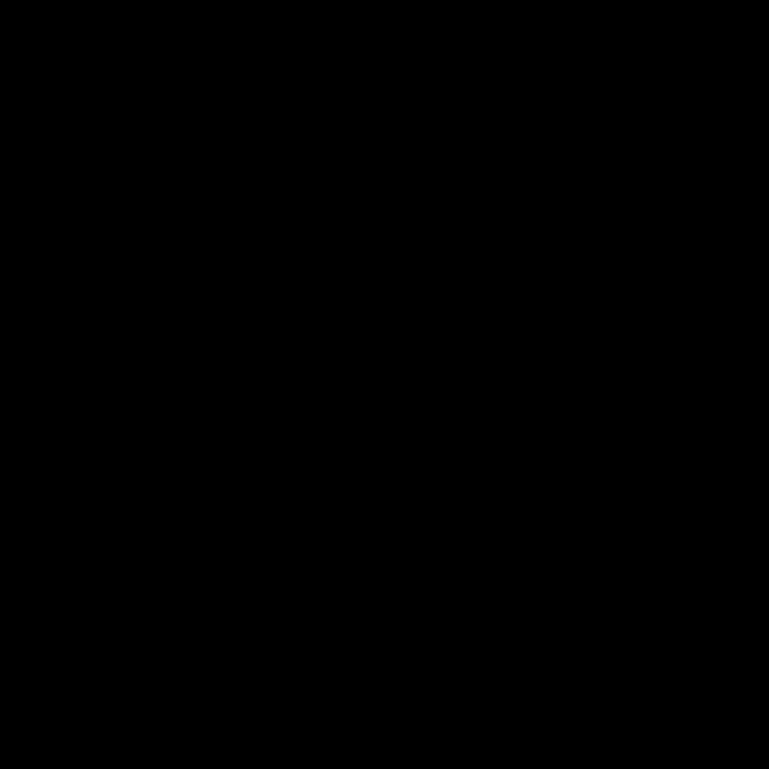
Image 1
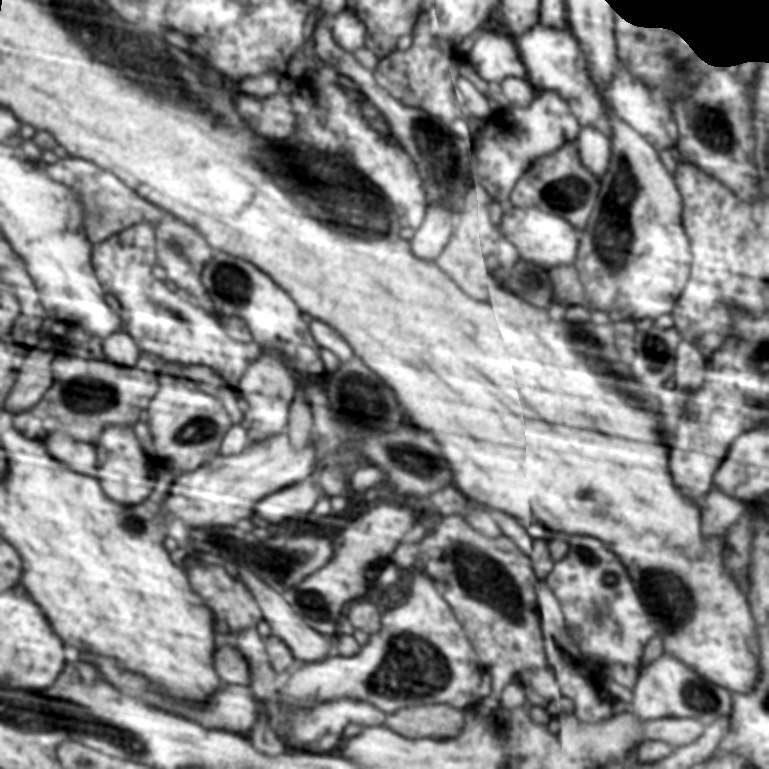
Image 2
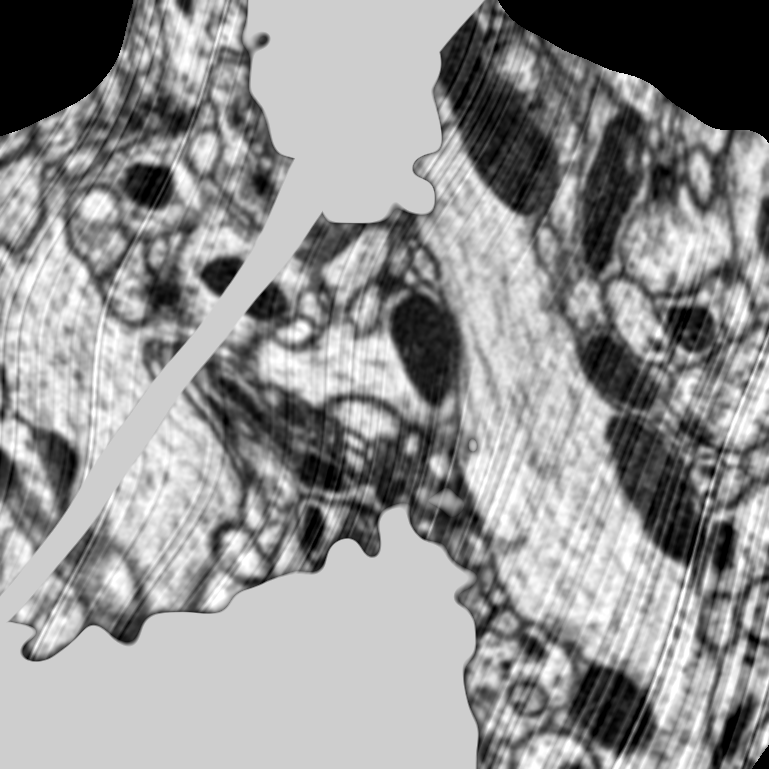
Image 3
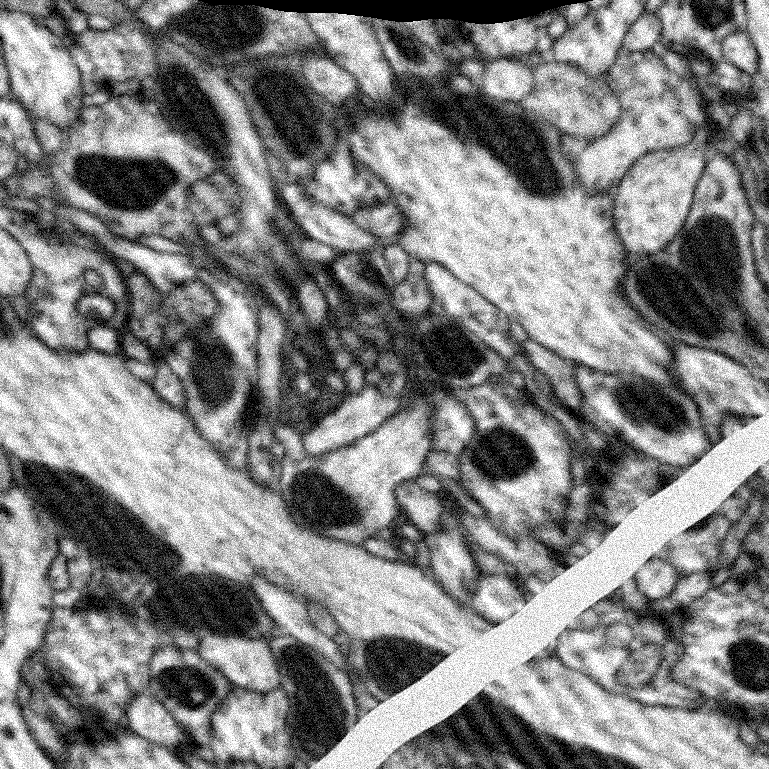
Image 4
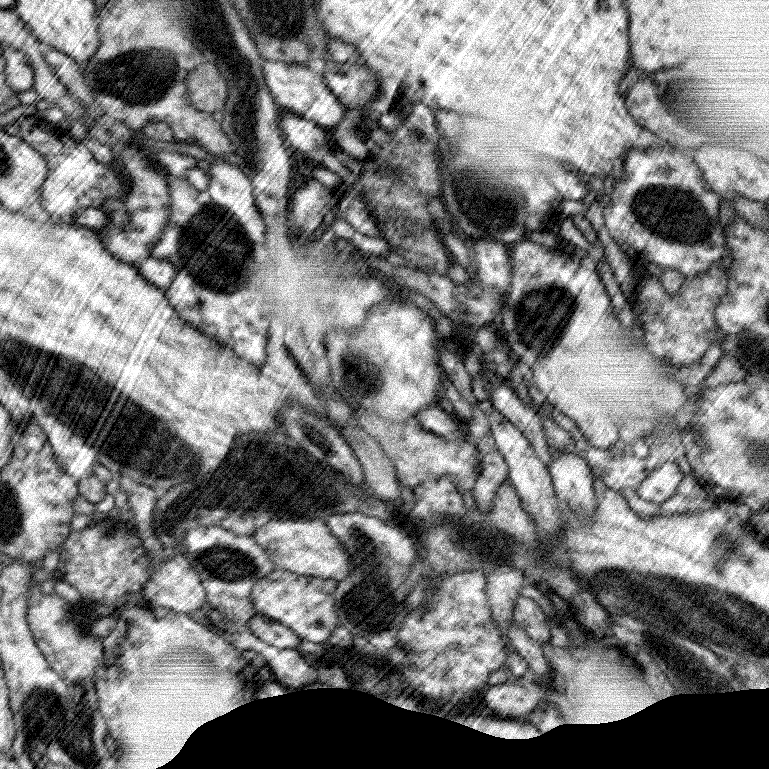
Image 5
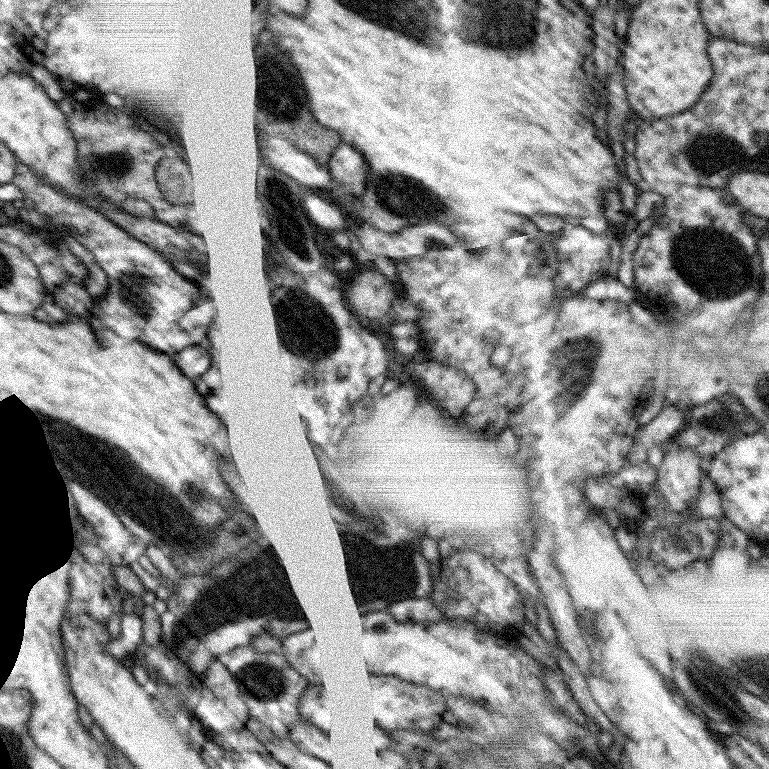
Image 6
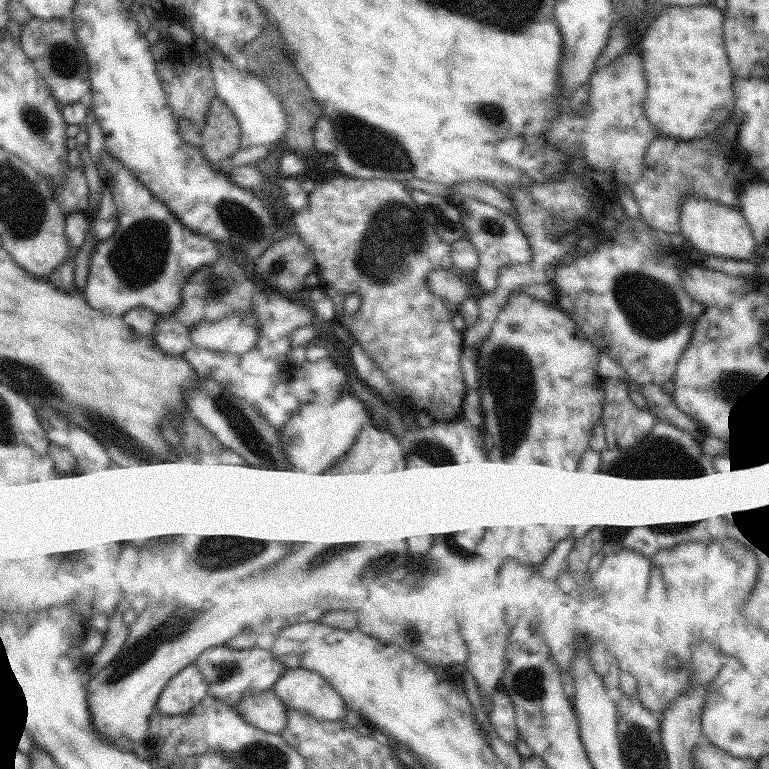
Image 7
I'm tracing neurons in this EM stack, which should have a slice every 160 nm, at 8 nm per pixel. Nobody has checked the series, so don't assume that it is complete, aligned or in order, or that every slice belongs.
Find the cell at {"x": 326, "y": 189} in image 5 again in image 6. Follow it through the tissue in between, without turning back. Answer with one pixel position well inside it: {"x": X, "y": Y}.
{"x": 369, "y": 295}

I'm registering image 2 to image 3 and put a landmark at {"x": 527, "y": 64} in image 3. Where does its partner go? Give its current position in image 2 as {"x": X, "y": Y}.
{"x": 298, "y": 110}

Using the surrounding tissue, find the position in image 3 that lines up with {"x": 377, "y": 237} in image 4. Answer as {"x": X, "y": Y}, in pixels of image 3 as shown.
{"x": 278, "y": 564}

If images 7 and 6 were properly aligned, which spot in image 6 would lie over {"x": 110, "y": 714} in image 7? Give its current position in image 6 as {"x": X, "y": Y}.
{"x": 161, "y": 704}

